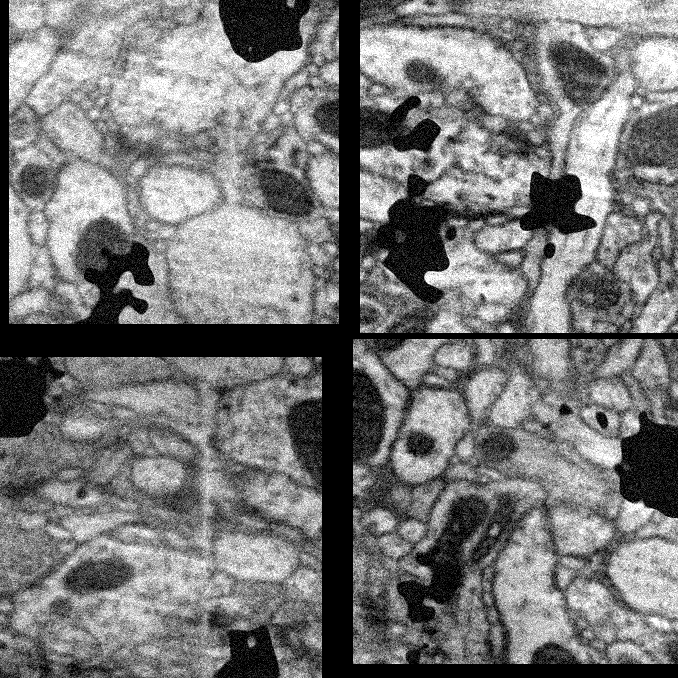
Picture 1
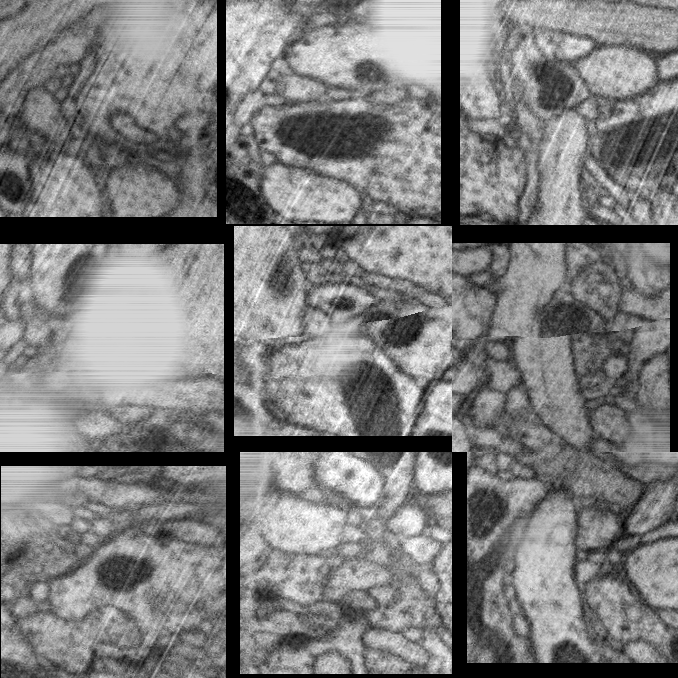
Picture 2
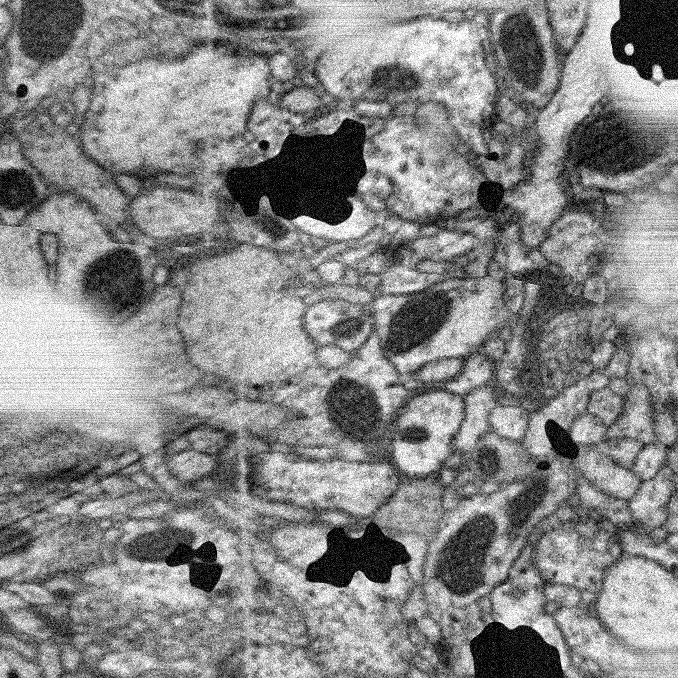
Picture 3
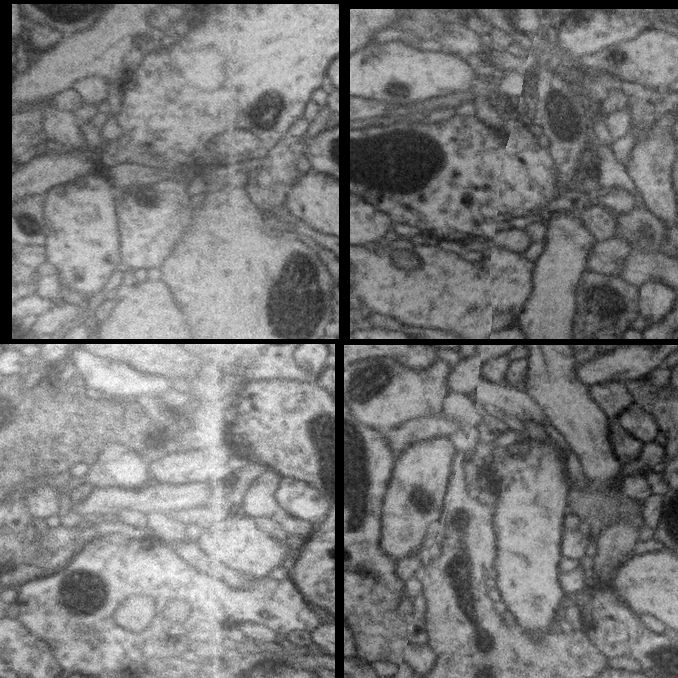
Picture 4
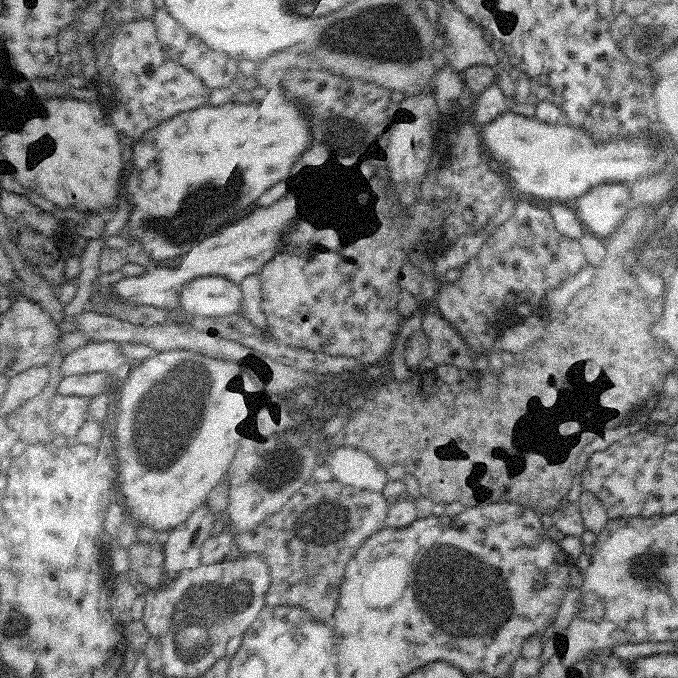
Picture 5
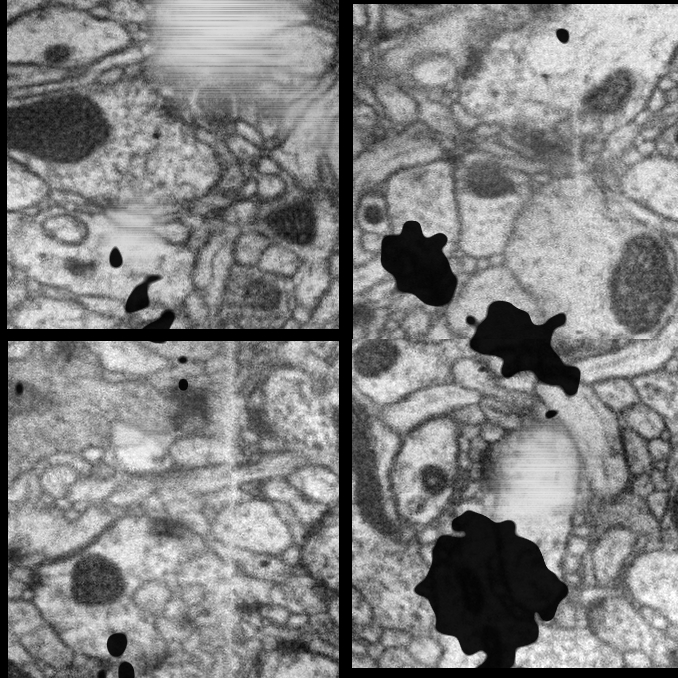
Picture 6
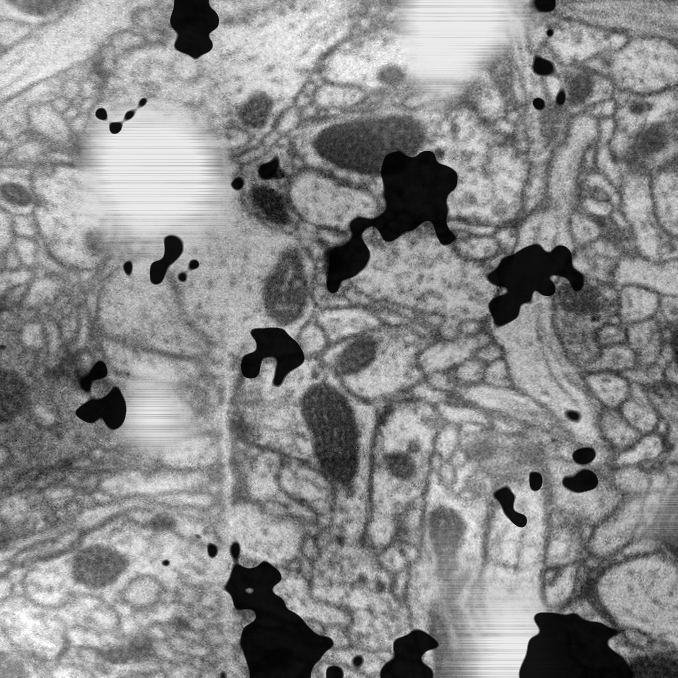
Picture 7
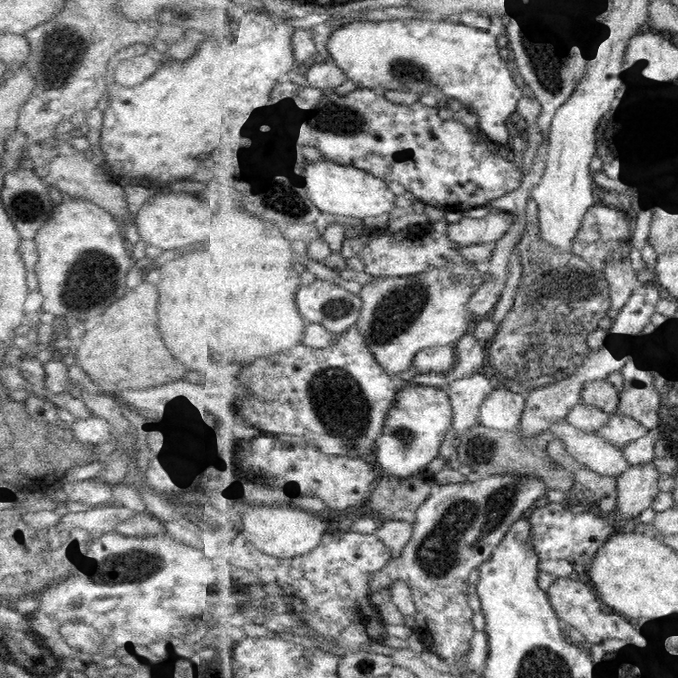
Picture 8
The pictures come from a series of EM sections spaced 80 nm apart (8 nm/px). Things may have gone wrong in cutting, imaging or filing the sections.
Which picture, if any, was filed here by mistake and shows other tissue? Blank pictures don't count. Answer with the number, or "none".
5

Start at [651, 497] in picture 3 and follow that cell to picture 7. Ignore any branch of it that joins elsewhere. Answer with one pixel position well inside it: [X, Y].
[616, 533]

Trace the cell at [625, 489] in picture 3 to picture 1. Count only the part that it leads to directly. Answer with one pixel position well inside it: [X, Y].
[613, 453]

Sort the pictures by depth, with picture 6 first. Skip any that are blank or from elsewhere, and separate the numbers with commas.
6, 4, 7, 2, 1, 8, 3

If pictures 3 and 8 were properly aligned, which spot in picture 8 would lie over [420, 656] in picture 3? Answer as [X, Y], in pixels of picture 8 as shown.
[399, 638]

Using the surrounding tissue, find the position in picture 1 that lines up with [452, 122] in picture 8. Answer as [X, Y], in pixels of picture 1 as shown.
[470, 129]

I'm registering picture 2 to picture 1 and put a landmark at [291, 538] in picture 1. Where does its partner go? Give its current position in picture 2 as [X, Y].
[344, 510]

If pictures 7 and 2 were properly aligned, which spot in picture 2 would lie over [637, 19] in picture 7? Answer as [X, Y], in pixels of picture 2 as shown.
[606, 21]

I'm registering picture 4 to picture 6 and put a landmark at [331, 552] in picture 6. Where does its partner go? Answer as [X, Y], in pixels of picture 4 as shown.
[316, 568]

